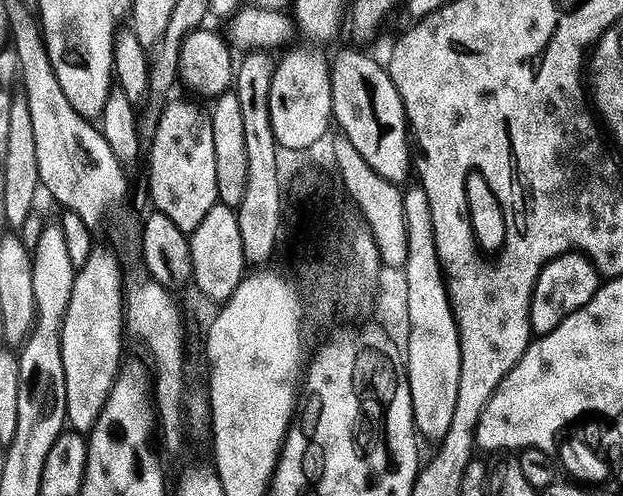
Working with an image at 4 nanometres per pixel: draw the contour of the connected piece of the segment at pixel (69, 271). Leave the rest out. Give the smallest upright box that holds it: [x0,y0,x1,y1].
[20,222,78,383]

